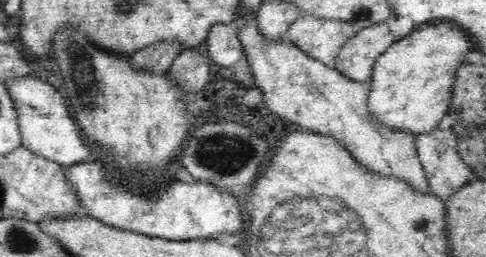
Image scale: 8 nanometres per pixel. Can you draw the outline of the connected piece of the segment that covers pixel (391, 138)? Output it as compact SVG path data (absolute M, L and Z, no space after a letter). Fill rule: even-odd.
M255 16L239 24L239 39L248 64L252 68L254 84L262 92L262 103L270 113L280 118L282 123L286 123L289 127L295 126L332 136L344 145L350 151L350 155L356 159L356 162L370 173L406 181L416 193L429 194L429 184L417 153L415 135L410 132L388 129L388 127L380 125L368 113L366 99L370 93L370 81L354 82L352 79L344 77L335 67L326 66L323 62L310 58L286 39L266 41L256 29Z

